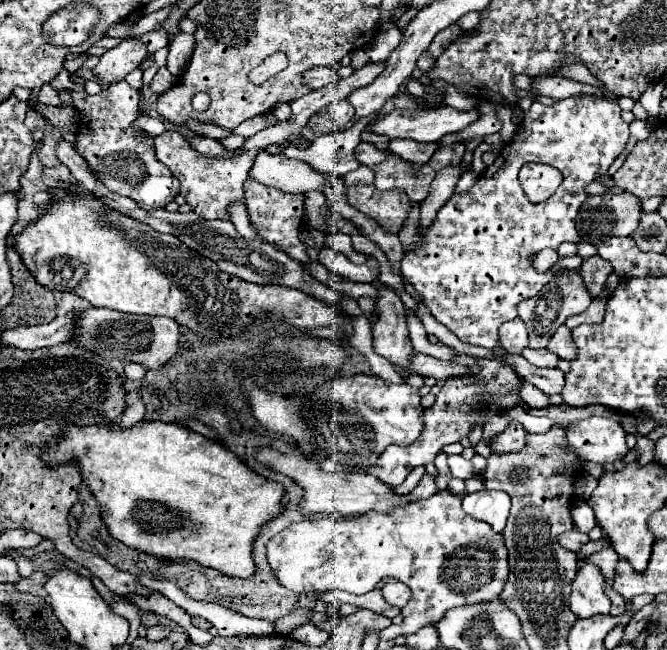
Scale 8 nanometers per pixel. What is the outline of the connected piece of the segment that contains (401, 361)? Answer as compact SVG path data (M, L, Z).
M381 285L377 289L377 311L379 319L373 325L373 349L387 361L407 367L409 355L413 353L407 327L407 307L393 287Z

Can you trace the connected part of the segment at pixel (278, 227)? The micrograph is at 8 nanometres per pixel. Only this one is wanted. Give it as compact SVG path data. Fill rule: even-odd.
M247 179L247 183L245 183L245 203L247 203L247 213L251 217L253 229L265 241L281 245L285 249L285 253L299 263L309 263L311 261L309 255L307 255L307 245L301 239L305 195L289 195L289 193L279 191L279 189L257 183L255 179Z

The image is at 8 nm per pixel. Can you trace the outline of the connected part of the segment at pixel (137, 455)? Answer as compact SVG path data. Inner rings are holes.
M141 421L131 429L111 425L67 427L55 449L43 455L47 463L59 465L75 459L83 471L87 487L101 505L109 533L127 547L151 553L159 559L193 559L203 567L213 567L229 577L249 579L257 567L253 561L253 541L271 519L283 513L283 485L255 473L245 461L221 443L207 439L183 425Z

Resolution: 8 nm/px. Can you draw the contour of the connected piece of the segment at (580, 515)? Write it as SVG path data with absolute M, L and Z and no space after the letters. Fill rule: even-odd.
M579 501L579 503L573 507L571 515L573 515L575 527L577 527L579 531L589 533L589 531L595 527L595 515L593 515L591 507L587 507L587 503L585 503L585 501Z

